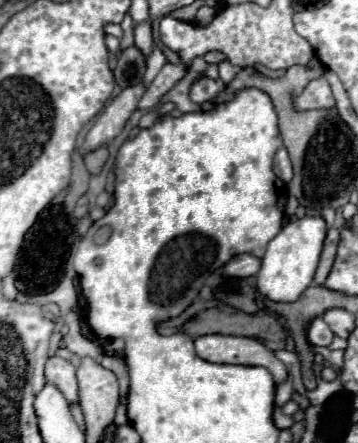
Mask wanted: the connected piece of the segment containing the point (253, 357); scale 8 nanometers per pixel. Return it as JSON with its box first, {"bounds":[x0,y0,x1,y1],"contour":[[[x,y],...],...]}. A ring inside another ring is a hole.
{"bounds":[194,336,288,384],"contour":[[[198,336],[194,340],[196,354],[206,362],[216,364],[240,364],[240,366],[262,366],[266,368],[276,384],[286,382],[288,370],[286,366],[270,352],[264,344],[254,338],[240,338],[240,336]]]}

